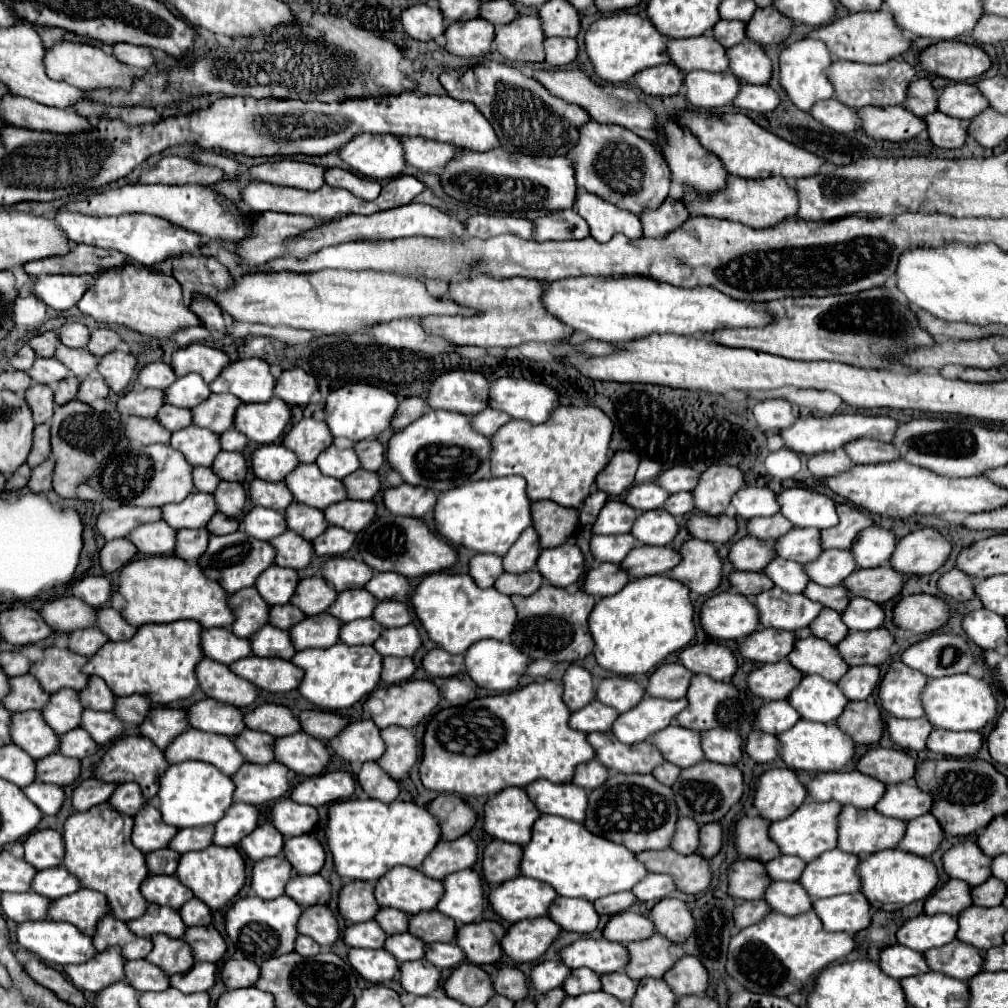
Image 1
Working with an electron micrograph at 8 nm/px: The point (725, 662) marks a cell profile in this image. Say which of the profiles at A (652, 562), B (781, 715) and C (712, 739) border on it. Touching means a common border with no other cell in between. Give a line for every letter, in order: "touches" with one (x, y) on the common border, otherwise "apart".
A: apart
B: apart
C: apart

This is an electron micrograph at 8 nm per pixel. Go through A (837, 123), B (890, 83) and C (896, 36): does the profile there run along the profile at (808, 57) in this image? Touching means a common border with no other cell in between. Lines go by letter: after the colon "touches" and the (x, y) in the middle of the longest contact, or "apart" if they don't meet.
A: touches (820, 100)
B: touches (829, 79)
C: touches (825, 46)

